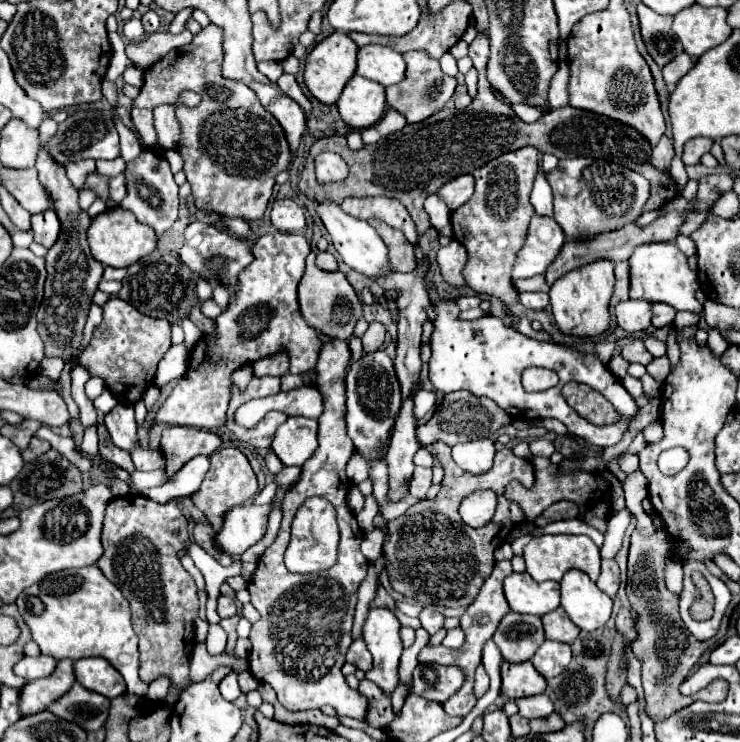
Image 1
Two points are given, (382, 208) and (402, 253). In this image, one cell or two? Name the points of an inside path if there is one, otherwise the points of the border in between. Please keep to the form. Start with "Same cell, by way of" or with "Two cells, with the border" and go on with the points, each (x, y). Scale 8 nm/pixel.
Two cells, with the border (369, 221), (371, 219), (384, 221), (386, 224), (392, 226), (392, 228), (397, 229), (397, 231), (402, 231), (406, 235), (408, 242), (412, 244)

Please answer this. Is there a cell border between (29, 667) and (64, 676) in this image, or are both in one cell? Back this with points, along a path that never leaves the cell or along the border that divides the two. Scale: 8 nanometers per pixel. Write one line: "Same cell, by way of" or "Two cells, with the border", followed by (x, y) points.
Two cells, with the border (27, 683), (31, 682), (32, 680), (44, 679), (48, 676), (51, 676), (55, 672), (56, 666), (58, 665), (59, 661)

